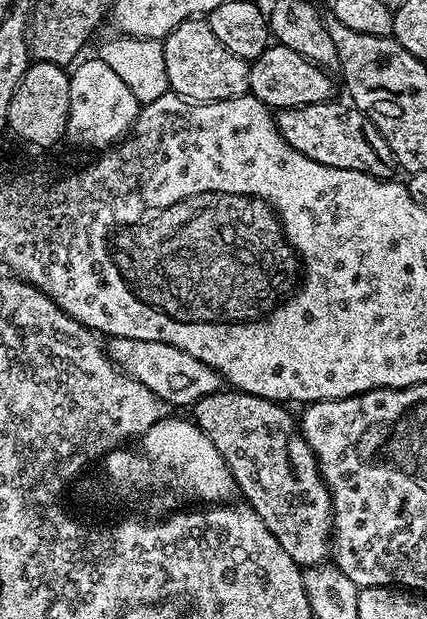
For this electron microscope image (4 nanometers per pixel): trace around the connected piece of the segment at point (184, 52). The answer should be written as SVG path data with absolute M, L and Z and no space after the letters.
M192 19L181 22L169 36L162 38L162 43L165 51L165 75L169 75L171 84L170 92L178 97L206 103L242 97L250 90L250 64L233 55L233 51L229 51L225 43L221 43L217 35L213 35L207 20Z

